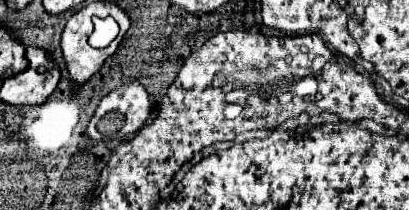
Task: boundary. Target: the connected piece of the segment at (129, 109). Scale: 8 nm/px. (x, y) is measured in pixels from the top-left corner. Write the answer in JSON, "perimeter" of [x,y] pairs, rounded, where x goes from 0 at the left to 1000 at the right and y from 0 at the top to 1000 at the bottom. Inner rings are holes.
{"perimeter":[[[315,395],[262,443],[218,576],[213,633],[232,671],[330,643],[369,538],[364,443],[345,395]]]}

